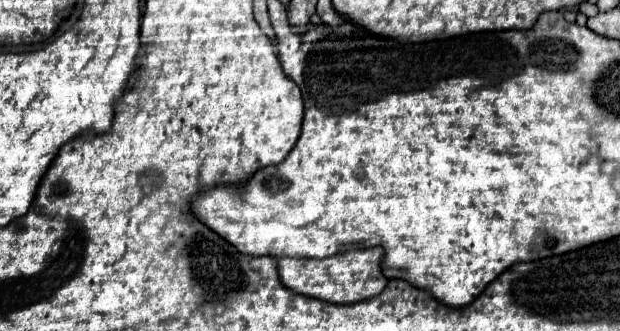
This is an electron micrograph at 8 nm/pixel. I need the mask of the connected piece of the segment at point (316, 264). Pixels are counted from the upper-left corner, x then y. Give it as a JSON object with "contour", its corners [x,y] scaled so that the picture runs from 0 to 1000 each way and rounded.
{"contour":[[[616,746],[600,752],[568,752],[555,764],[542,764],[526,782],[481,782],[481,776],[455,776],[452,801],[452,843],[455,855],[471,873],[474,885],[523,903],[529,915],[568,921],[581,909],[594,909],[619,879],[626,843],[616,831],[613,795],[619,776]]]}

